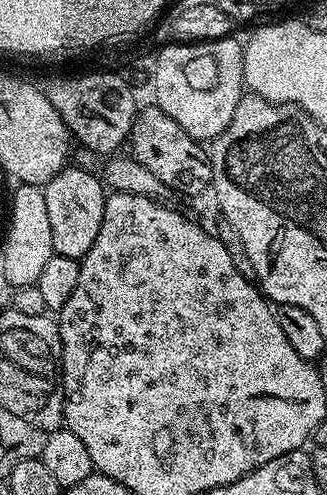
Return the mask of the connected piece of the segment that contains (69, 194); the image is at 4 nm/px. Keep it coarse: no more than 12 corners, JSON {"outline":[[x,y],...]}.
{"outline":[[68,165],[45,184],[55,254],[97,241],[102,178]]}

